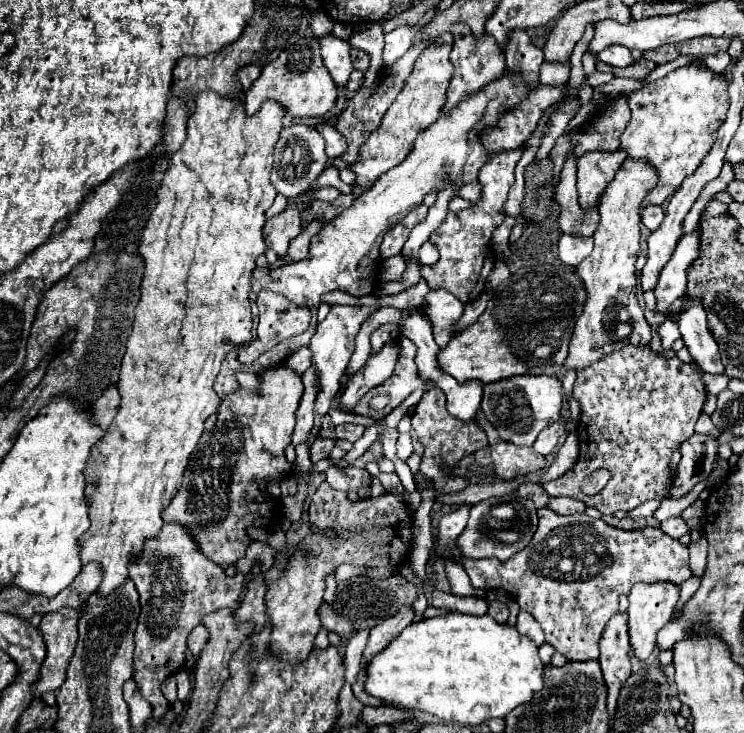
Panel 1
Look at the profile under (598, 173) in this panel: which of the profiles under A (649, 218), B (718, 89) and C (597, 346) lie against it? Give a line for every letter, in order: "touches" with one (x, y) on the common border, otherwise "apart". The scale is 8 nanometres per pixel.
A: apart
B: touches (623, 153)
C: touches (610, 182)

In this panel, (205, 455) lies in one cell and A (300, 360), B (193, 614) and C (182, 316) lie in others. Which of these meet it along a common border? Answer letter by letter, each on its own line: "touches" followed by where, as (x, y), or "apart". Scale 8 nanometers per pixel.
A: touches (292, 369)
B: touches (195, 544)
C: touches (181, 478)

